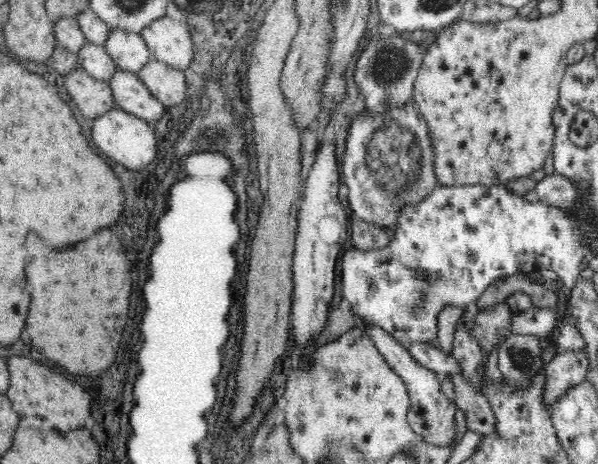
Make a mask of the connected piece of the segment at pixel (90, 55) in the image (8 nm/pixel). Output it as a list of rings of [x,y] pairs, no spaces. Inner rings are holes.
[[[87,42],[77,54],[78,67],[89,73],[92,77],[109,82],[116,73],[116,63],[109,58],[105,46]]]

